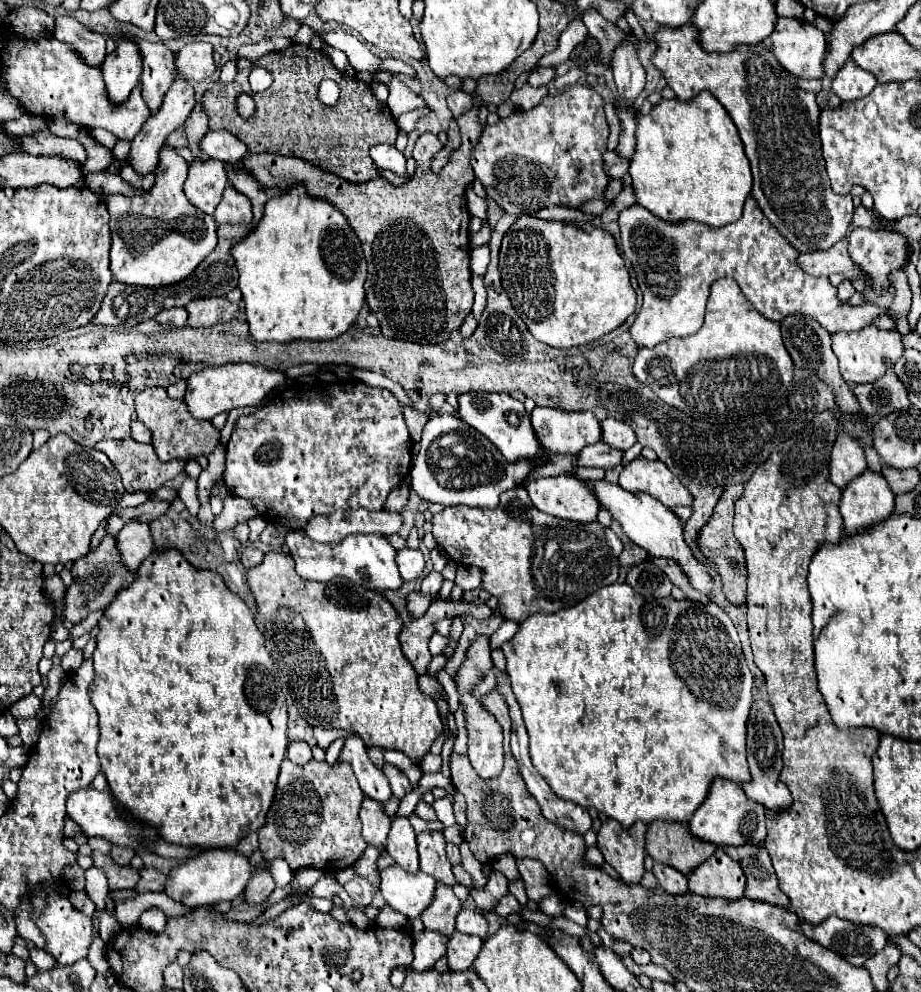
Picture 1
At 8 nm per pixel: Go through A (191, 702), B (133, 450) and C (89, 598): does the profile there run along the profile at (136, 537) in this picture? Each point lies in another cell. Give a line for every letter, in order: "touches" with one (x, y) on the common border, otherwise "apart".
A: touches (142, 561)
B: apart
C: touches (119, 557)

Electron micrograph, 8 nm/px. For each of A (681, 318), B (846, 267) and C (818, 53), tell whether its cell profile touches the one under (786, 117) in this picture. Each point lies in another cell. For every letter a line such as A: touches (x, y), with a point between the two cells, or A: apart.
A: touches (774, 225)
B: touches (824, 249)
C: touches (778, 61)

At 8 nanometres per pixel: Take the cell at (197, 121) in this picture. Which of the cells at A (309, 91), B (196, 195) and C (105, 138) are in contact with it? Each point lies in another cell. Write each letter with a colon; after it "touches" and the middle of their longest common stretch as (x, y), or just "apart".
A: touches (206, 115)
B: touches (200, 158)
C: apart

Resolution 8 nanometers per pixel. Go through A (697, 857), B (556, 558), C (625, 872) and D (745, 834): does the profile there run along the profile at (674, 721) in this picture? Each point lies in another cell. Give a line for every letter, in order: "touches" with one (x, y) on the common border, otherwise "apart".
A: touches (668, 821)
B: touches (569, 606)
C: touches (629, 826)
D: touches (708, 793)

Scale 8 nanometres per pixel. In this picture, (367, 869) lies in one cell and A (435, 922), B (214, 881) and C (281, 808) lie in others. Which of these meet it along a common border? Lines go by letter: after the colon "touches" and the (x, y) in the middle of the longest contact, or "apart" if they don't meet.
A: apart
B: apart
C: touches (360, 856)

